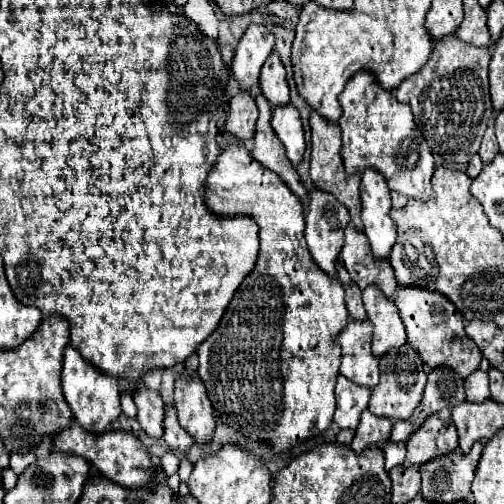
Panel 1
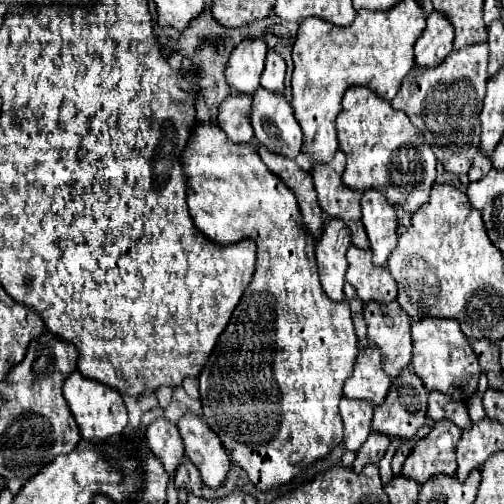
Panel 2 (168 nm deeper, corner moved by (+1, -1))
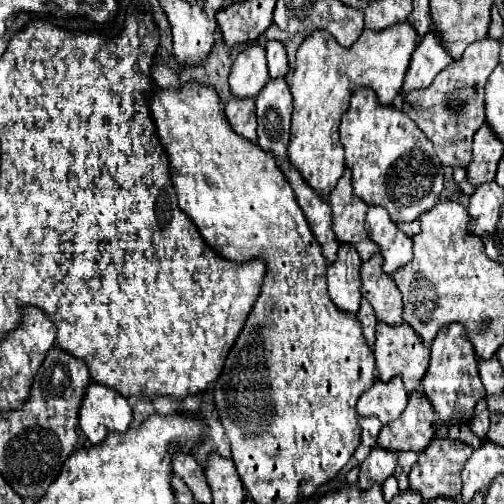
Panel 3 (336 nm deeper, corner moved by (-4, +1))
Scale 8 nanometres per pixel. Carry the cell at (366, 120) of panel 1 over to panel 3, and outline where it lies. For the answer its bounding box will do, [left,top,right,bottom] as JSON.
[339,88,443,222]

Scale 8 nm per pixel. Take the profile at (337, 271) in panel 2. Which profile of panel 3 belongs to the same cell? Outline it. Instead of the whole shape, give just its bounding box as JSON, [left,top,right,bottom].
[327,242,361,314]

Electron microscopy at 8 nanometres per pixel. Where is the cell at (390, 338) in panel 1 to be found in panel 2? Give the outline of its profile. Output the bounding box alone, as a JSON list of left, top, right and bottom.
[364,302,412,378]

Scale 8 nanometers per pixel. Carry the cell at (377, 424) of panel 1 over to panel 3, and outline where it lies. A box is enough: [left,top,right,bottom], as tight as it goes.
[359,446,397,488]

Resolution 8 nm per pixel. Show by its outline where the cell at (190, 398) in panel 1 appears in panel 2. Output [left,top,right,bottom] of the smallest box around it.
[178,414,230,490]

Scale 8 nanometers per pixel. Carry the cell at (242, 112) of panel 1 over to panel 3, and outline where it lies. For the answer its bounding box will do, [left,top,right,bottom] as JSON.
[225,98,257,142]

